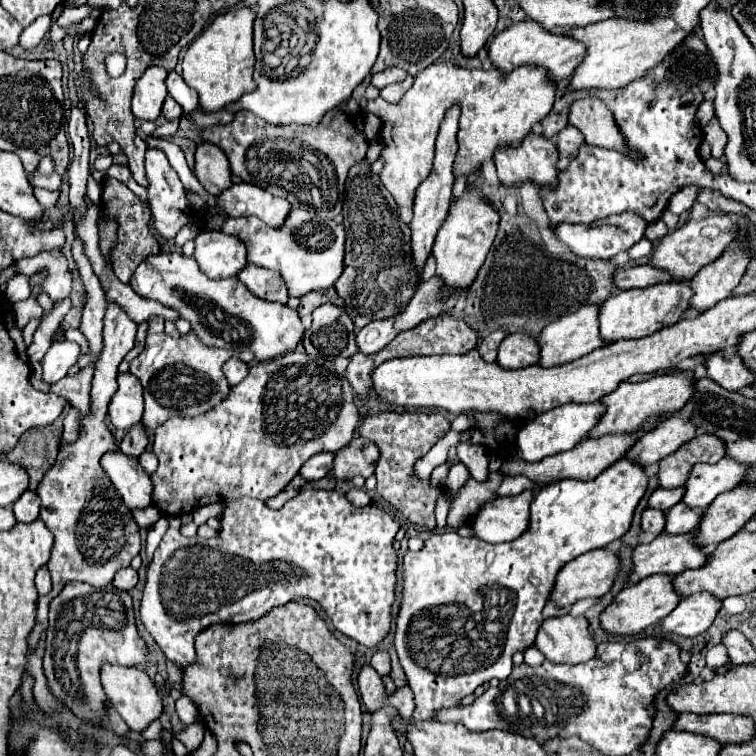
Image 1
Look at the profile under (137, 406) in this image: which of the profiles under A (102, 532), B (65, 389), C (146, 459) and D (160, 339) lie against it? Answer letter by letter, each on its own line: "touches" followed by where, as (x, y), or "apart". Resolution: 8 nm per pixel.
A: touches (112, 395)
B: apart
C: apart
D: touches (142, 392)

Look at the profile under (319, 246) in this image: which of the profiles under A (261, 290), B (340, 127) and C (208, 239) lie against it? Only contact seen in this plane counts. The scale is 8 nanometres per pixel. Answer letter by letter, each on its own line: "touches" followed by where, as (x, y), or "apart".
A: touches (273, 271)
B: touches (313, 211)
C: touches (239, 239)

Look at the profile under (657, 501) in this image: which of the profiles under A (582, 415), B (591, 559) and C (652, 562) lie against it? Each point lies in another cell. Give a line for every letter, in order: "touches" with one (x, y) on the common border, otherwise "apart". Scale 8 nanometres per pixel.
A: apart
B: apart
C: apart

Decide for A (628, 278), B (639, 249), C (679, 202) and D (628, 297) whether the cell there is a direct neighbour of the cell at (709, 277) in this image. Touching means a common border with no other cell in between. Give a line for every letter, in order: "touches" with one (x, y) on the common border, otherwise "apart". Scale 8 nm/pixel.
A: apart
B: apart
C: apart
D: touches (692, 293)

